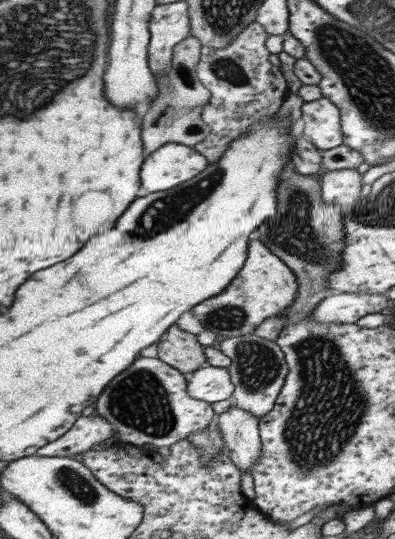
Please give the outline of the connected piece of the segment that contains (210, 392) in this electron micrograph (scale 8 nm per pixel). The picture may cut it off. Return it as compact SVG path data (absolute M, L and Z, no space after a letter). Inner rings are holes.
M206 365L185 376L190 396L197 400L212 404L229 400L233 394L233 382L226 368Z

